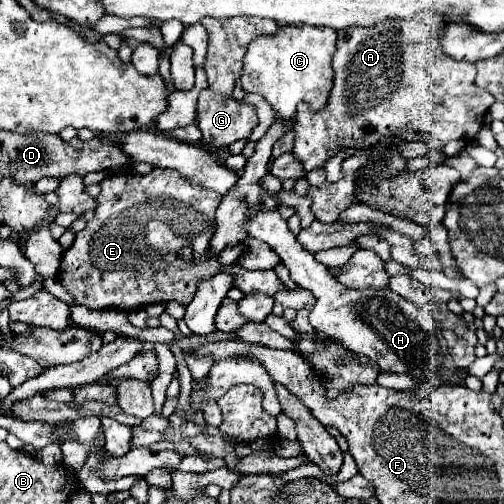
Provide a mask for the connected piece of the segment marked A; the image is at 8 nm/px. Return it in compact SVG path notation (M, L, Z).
M422 11L410 21L390 19L374 27L350 27L338 31L338 51L332 59L334 89L330 93L328 107L314 113L306 103L300 103L296 113L296 143L292 153L300 159L304 173L320 169L326 159L336 153L336 147L368 149L382 137L403 136L405 141L424 141L438 151L454 141L468 145L476 139L484 123L484 113L494 101L488 91L474 85L476 67L472 63L460 63L438 47L440 29L444 29L444 23L430 11Z

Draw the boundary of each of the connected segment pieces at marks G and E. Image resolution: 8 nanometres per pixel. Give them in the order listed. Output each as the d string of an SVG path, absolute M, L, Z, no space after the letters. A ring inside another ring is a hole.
M212 89L200 91L198 97L198 129L202 131L202 143L208 147L228 147L240 139L248 139L252 129L258 125L254 107L244 105L234 99L224 99L224 95L214 93Z
M162 167L152 169L148 175L136 173L116 173L100 181L100 195L98 207L94 209L94 217L86 223L86 227L76 233L74 243L68 251L62 253L62 263L58 271L58 281L64 289L74 297L78 305L88 309L126 309L138 311L152 303L168 303L178 301L188 305L196 293L198 283L212 279L220 271L228 271L234 279L234 287L240 291L260 291L266 295L274 295L276 291L284 289L278 281L274 271L248 271L238 263L222 265L214 255L210 255L210 241L216 231L216 207L220 203L220 195L216 191L192 187L184 175L176 171L168 171ZM184 247L194 249L194 259L184 261L180 259L180 249Z

